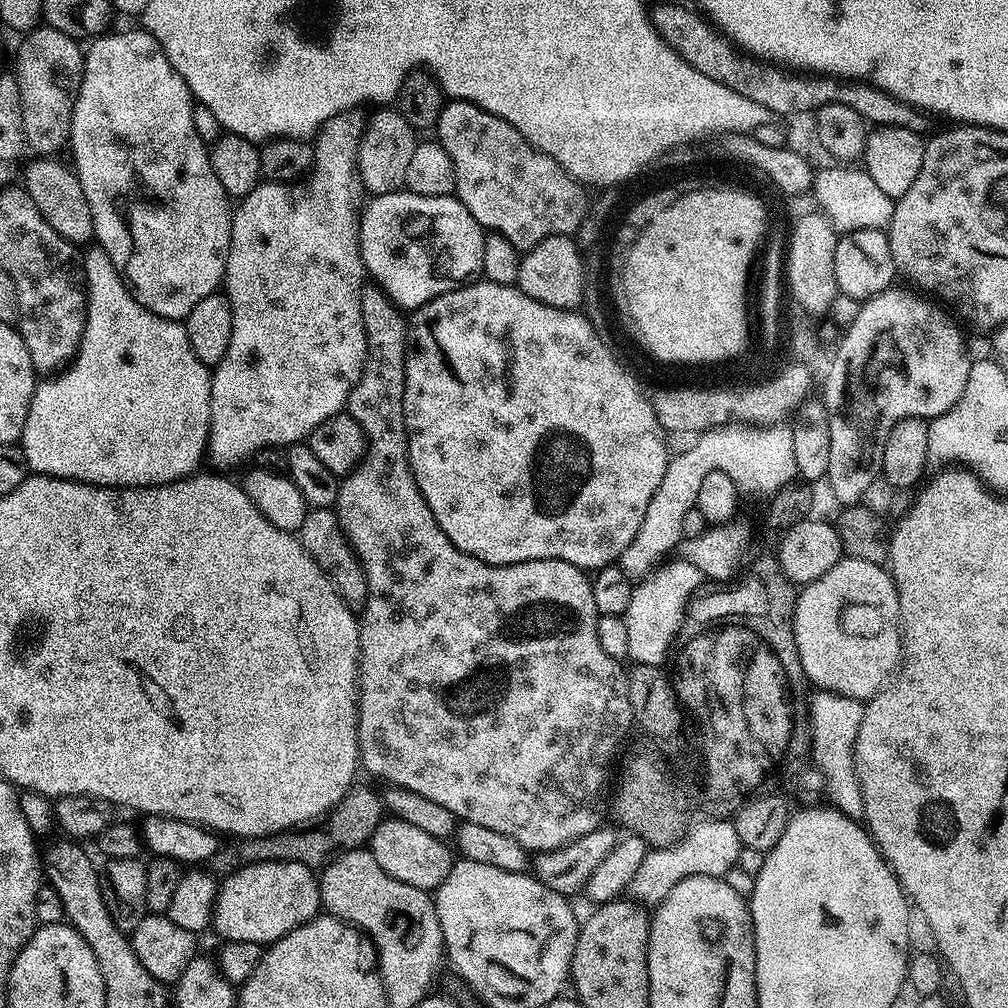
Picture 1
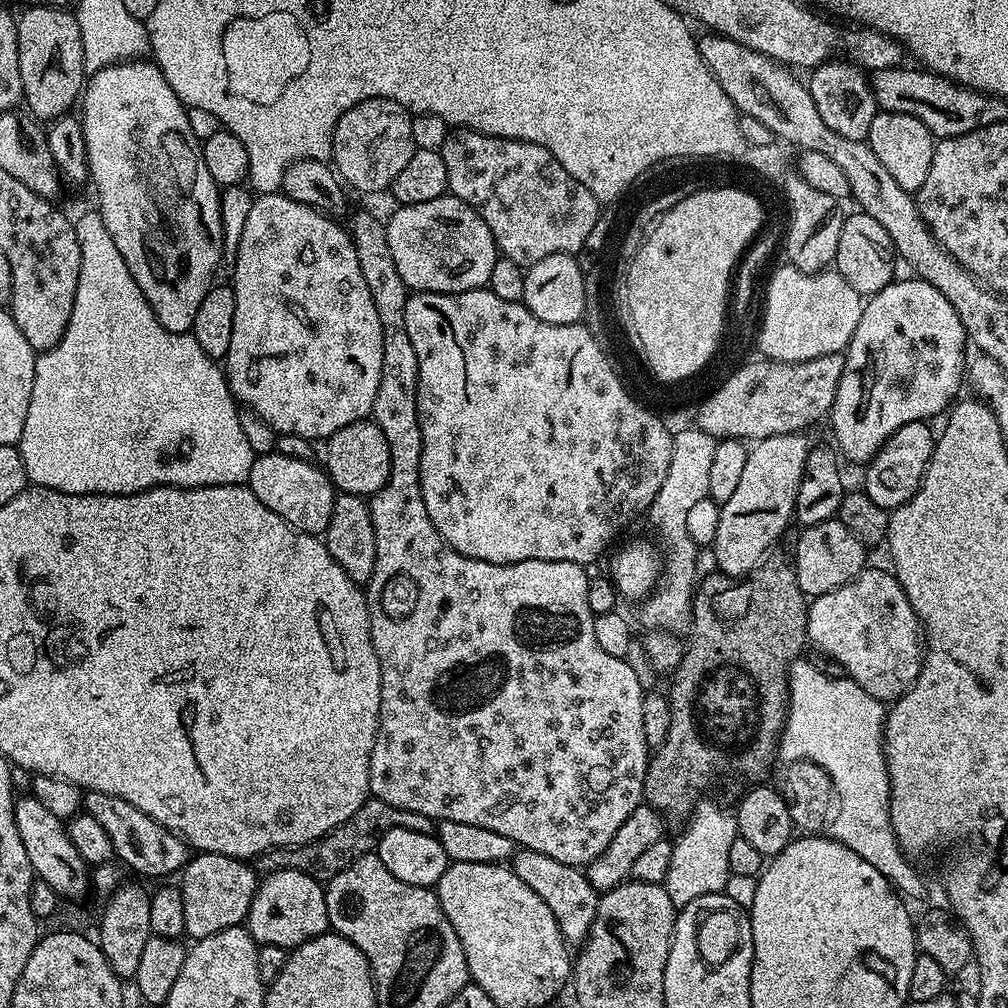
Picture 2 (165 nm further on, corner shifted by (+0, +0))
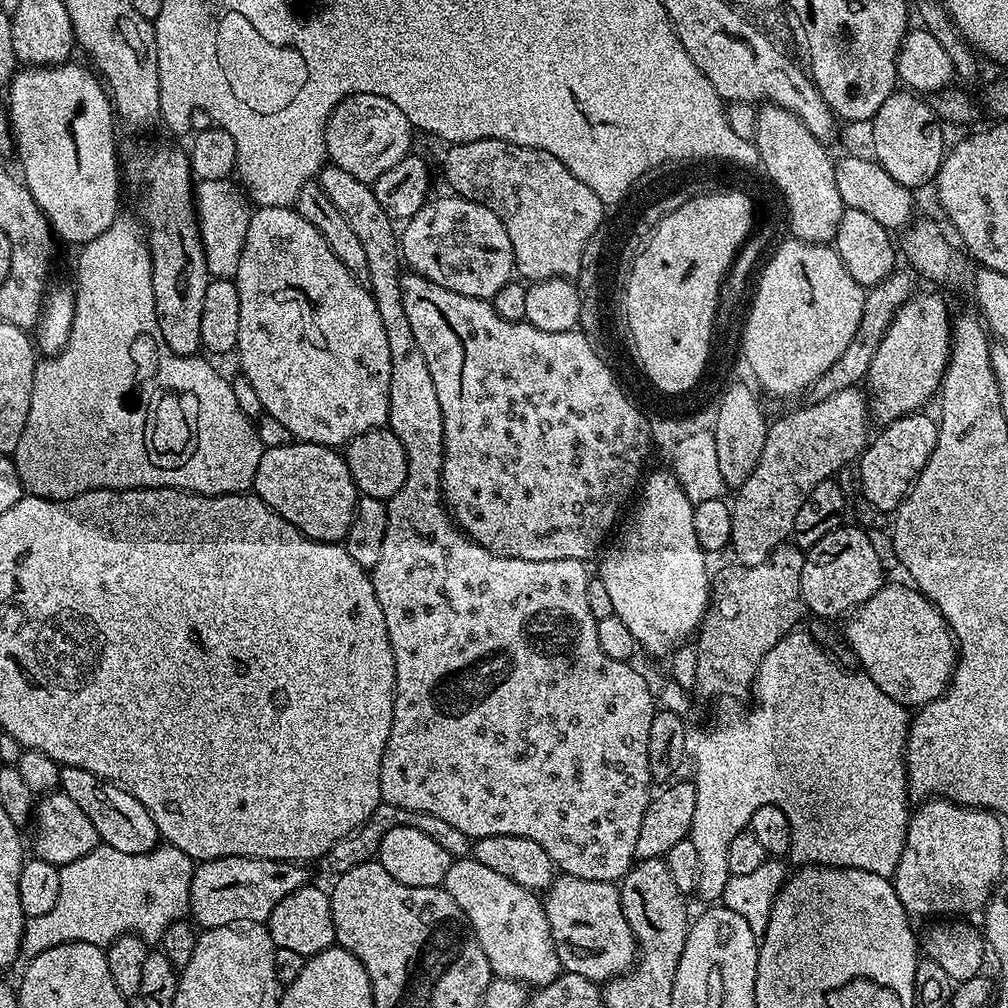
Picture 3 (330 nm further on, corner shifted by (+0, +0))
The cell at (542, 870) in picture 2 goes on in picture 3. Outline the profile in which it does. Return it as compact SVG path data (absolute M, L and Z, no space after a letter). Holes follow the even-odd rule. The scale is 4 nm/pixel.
M557 875L552 881L551 888L547 889L546 895L543 897L544 913L550 922L550 930L552 931L552 939L556 941L556 953L560 959L560 967L564 972L573 972L582 978L593 982L607 982L614 976L619 976L628 971L632 967L636 958L636 939L632 937L630 926L626 922L626 918L622 914L622 906L620 905L620 894L615 883L607 880L587 880L586 878L578 878L577 876Z

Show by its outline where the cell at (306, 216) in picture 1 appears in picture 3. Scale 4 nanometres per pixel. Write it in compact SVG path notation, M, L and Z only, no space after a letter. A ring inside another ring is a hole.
M257 207L248 217L246 242L242 246L242 254L238 258L238 270L234 277L238 290L238 342L235 355L240 356L239 371L248 379L250 386L258 393L258 402L262 402L265 413L273 416L290 430L290 434L305 444L326 444L344 446L358 434L368 432L372 428L383 428L388 422L388 395L390 394L390 342L386 342L386 330L382 327L382 318L378 314L378 306L374 302L371 291L358 281L357 273L346 270L338 258L334 258L334 250L326 242L326 238L306 218L297 214L295 207L262 208Z

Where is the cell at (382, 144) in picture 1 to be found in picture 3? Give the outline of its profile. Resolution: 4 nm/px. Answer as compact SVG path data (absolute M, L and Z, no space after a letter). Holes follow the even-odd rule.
M354 94L338 102L326 122L327 159L335 167L346 170L346 174L354 174L354 178L375 182L390 170L390 166L398 166L398 162L413 151L412 135L412 123L394 102L390 102L390 98L378 94Z

